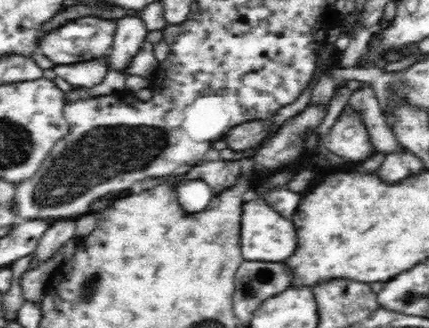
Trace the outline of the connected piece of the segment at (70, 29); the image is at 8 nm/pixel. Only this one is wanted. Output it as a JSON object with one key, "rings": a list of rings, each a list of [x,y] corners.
{"rings":[[[85,16],[68,21],[63,27],[51,30],[41,45],[41,51],[45,57],[49,57],[56,65],[73,65],[74,63],[85,63],[94,59],[105,58],[110,47],[115,41],[118,28],[118,20],[103,19],[94,16]]]}

